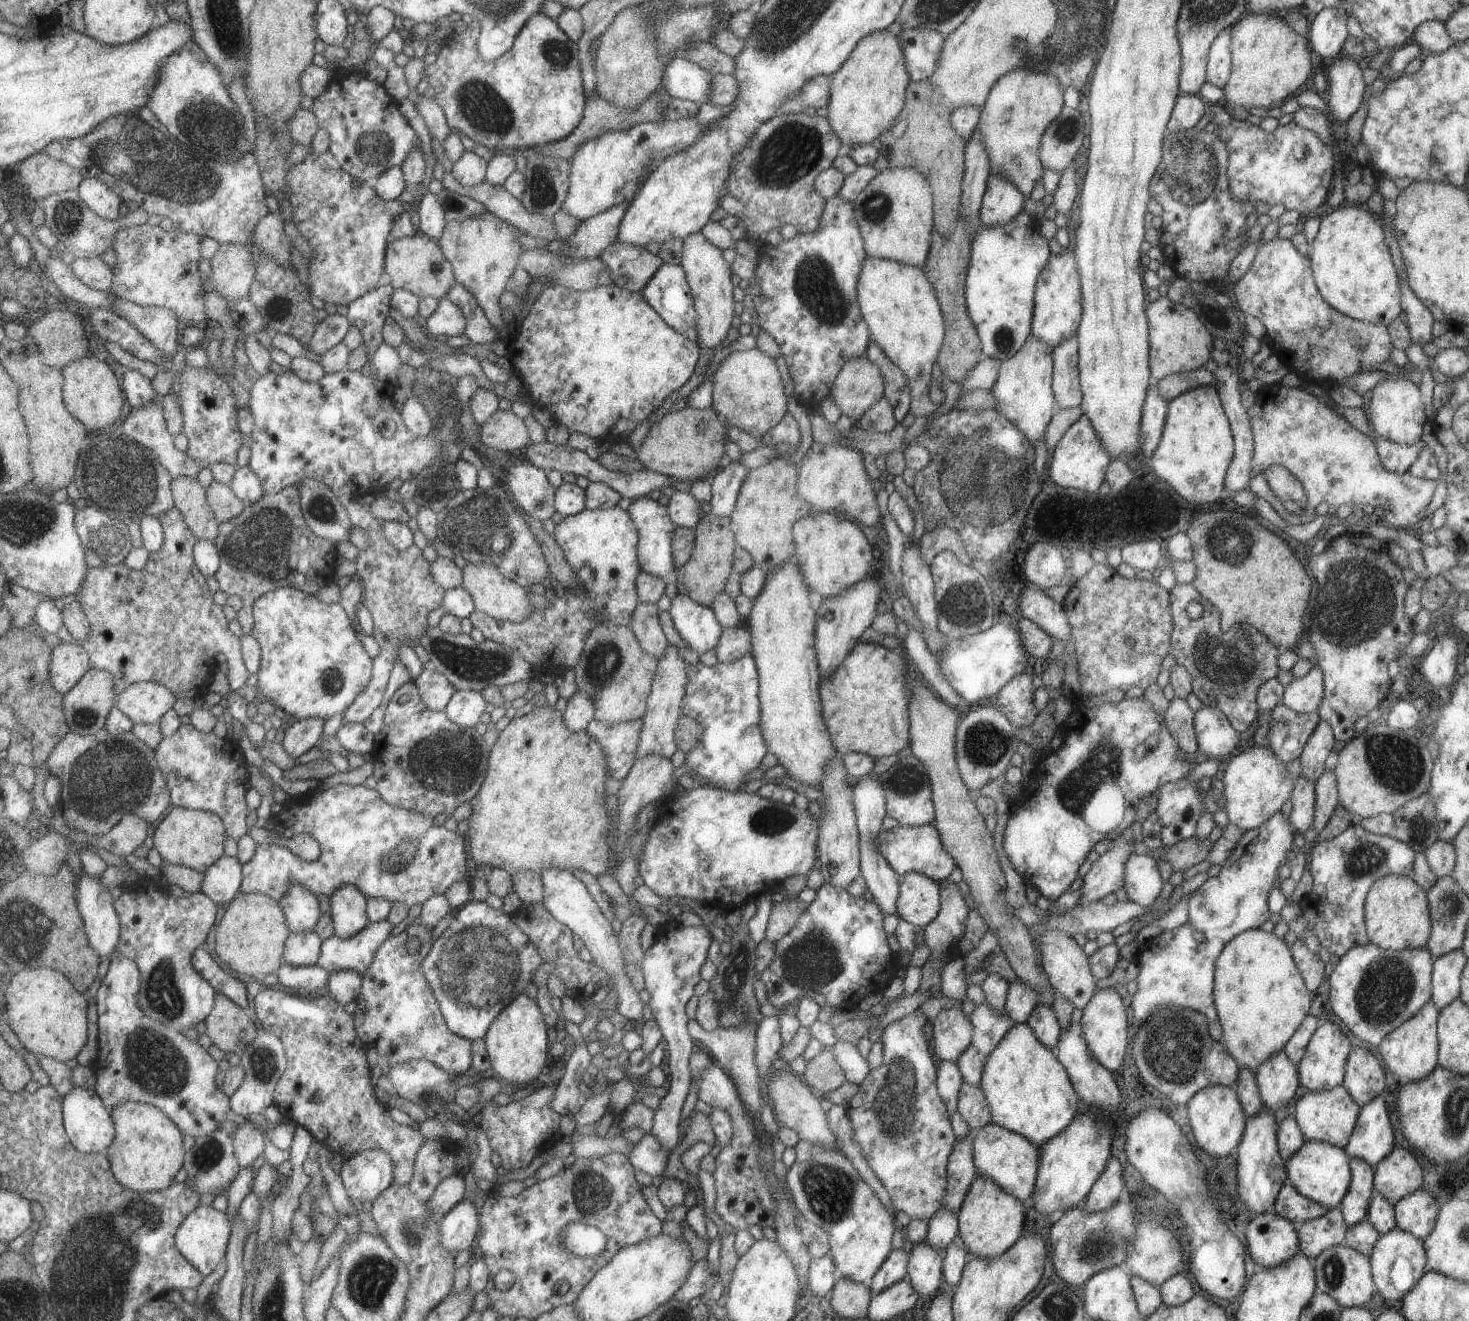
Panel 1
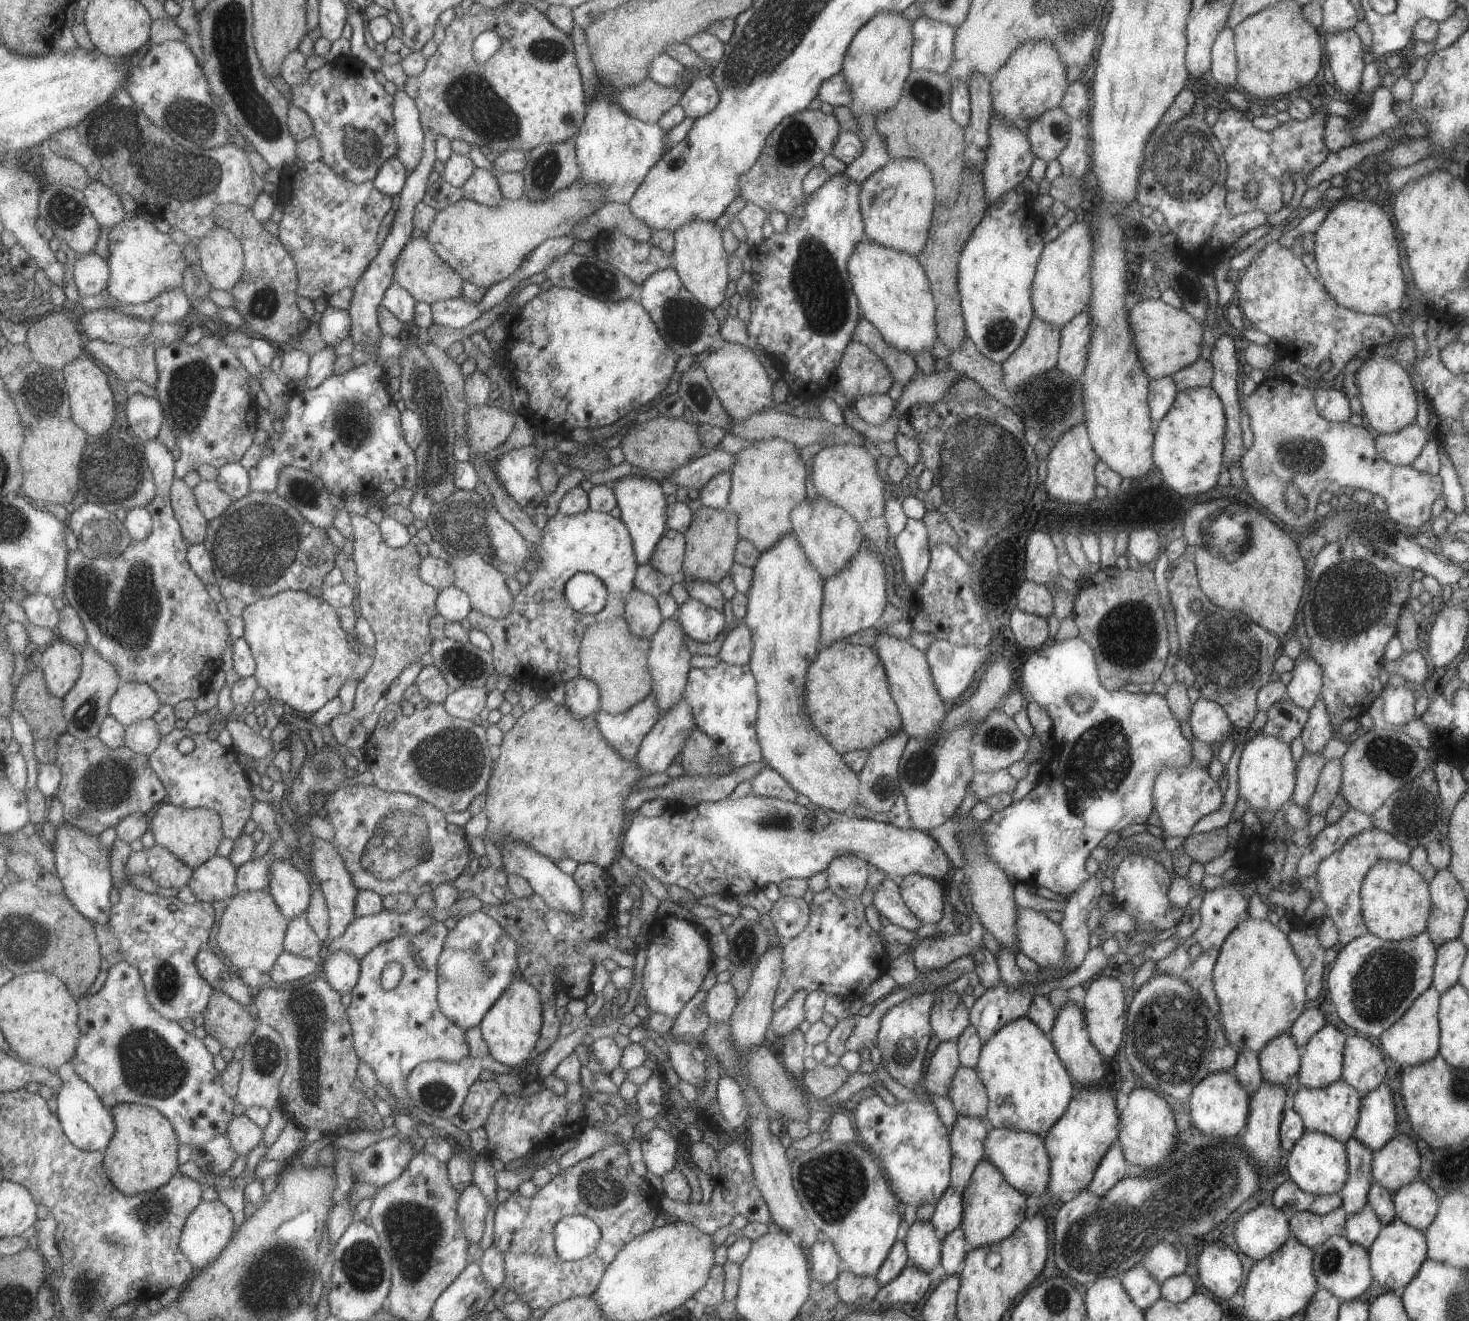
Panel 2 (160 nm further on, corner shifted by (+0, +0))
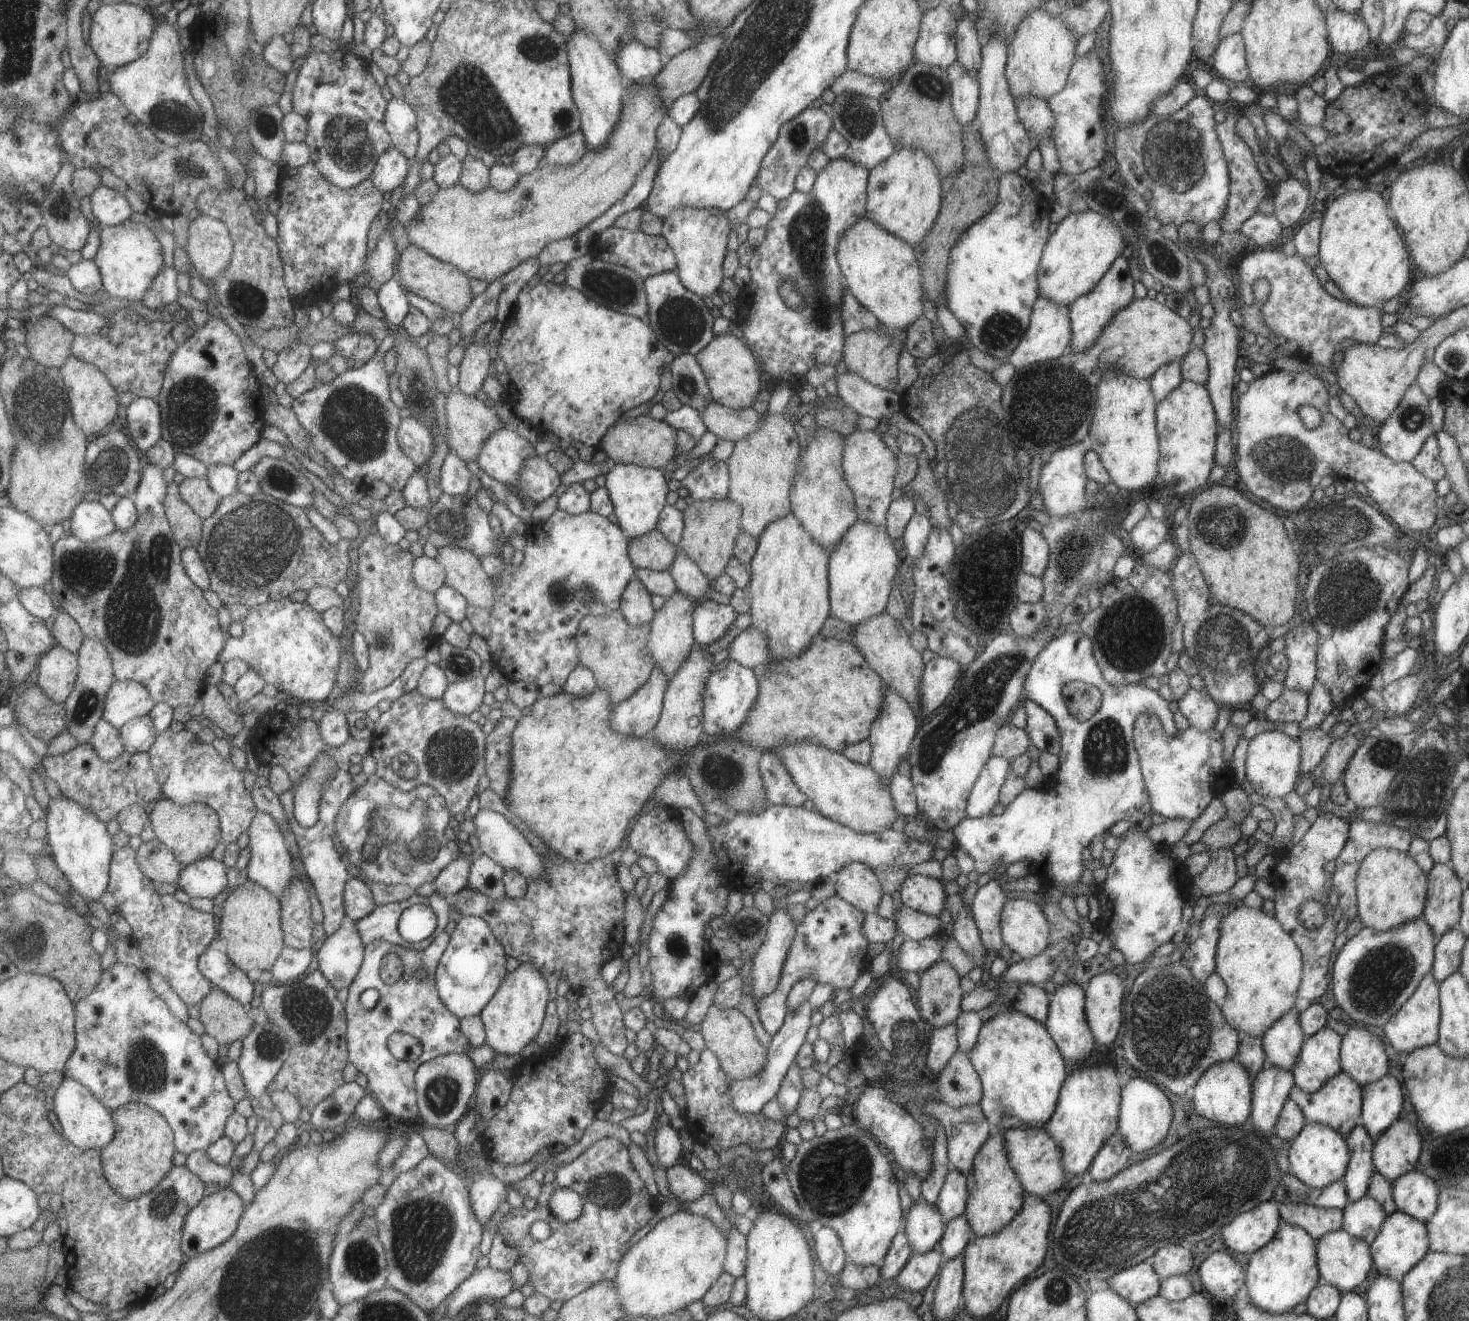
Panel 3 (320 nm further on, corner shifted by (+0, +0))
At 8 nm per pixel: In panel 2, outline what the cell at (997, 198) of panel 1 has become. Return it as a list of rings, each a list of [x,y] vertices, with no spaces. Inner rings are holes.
[[[993,112],[988,122],[986,135],[988,138],[986,157],[981,175],[984,193],[991,204],[1008,190],[1014,189],[1015,186],[1020,187],[1022,180],[1028,176],[1029,167],[1035,156],[1029,146],[1026,134],[1007,121],[1002,121]]]

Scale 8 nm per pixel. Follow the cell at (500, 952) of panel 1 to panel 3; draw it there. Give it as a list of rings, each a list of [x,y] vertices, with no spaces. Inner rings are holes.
[[[479,917],[457,920],[434,970],[436,989],[441,990],[441,998],[445,998],[444,1005],[449,1006],[458,1019],[479,1015],[505,976],[506,957],[503,947],[484,920]]]

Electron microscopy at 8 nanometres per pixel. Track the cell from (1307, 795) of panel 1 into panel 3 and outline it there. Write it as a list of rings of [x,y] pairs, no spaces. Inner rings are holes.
[[[1323,727],[1314,729],[1303,729],[1299,731],[1298,739],[1300,742],[1300,774],[1309,773],[1324,758],[1325,751],[1328,749],[1329,734]]]

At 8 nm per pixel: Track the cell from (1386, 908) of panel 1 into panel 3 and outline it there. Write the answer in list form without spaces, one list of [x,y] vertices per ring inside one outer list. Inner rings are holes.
[[[1379,847],[1359,863],[1356,879],[1357,914],[1365,927],[1381,932],[1421,917],[1426,897],[1426,874],[1406,852]]]

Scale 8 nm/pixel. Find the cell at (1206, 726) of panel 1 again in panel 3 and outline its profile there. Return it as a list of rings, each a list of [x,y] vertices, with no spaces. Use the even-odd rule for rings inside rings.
[[[1188,688],[1177,700],[1178,712],[1181,713],[1188,724],[1200,731],[1213,727],[1219,704],[1206,693],[1204,688]]]

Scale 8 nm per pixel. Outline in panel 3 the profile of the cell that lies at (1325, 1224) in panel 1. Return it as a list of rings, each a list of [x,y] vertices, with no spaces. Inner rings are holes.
[[[1275,1202],[1281,1220],[1300,1226],[1317,1240],[1328,1232],[1342,1228],[1342,1210],[1321,1208],[1305,1203]]]

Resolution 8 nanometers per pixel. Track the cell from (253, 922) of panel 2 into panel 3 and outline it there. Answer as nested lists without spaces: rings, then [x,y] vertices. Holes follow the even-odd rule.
[[[250,878],[244,885],[232,889],[226,898],[221,914],[220,935],[227,942],[227,953],[232,961],[247,974],[255,968],[271,971],[286,947],[282,906],[282,900],[276,894]]]

